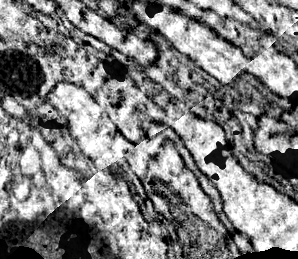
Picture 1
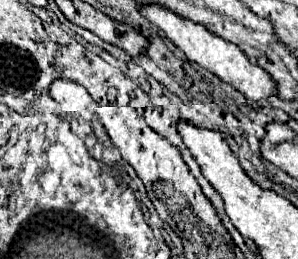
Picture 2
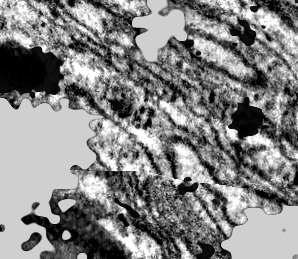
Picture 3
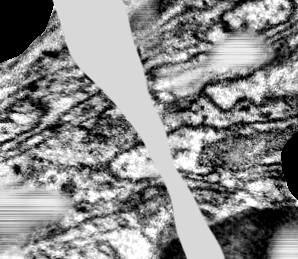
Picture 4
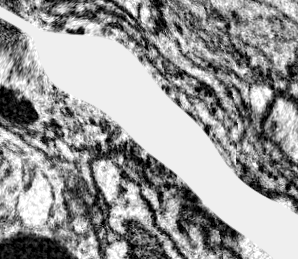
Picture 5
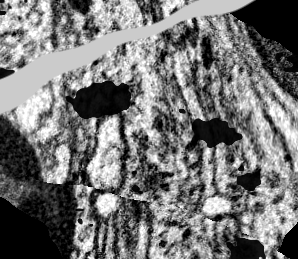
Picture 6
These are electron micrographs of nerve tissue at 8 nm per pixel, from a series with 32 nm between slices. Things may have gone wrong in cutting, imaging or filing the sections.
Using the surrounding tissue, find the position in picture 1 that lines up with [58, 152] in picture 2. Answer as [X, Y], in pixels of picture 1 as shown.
[31, 160]

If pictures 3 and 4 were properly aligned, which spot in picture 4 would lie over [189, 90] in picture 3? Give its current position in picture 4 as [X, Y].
[163, 55]

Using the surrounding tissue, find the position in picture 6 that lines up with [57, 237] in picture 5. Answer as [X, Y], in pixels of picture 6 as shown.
[37, 150]

